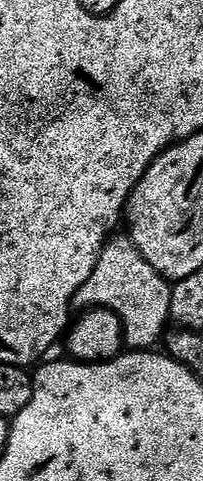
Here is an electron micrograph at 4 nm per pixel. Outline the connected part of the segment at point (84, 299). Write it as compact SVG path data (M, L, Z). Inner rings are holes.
M115 235L103 246L97 259L97 267L93 267L93 275L85 282L85 287L75 293L74 304L80 310L108 309L117 314L123 324L123 340L131 351L147 351L164 340L171 321L172 282L162 277L137 251L130 236Z

